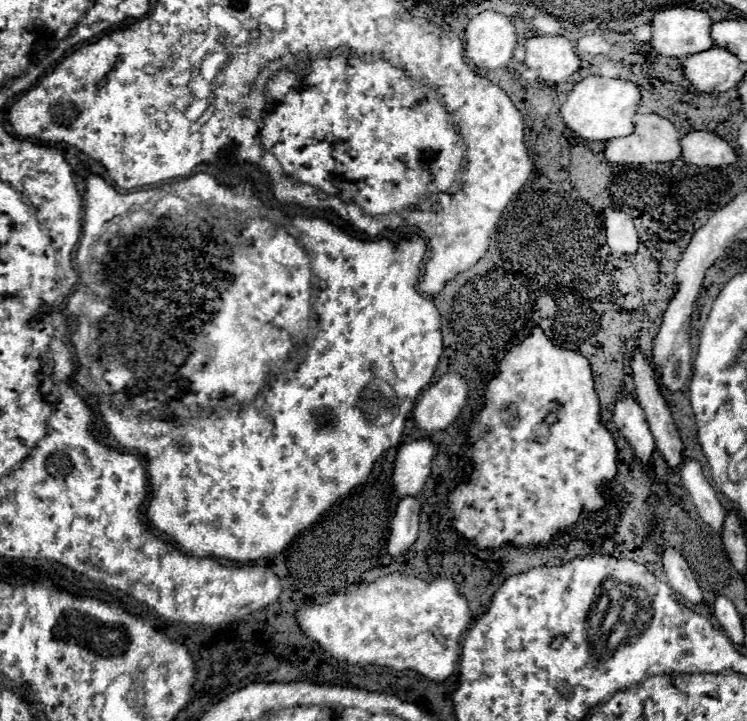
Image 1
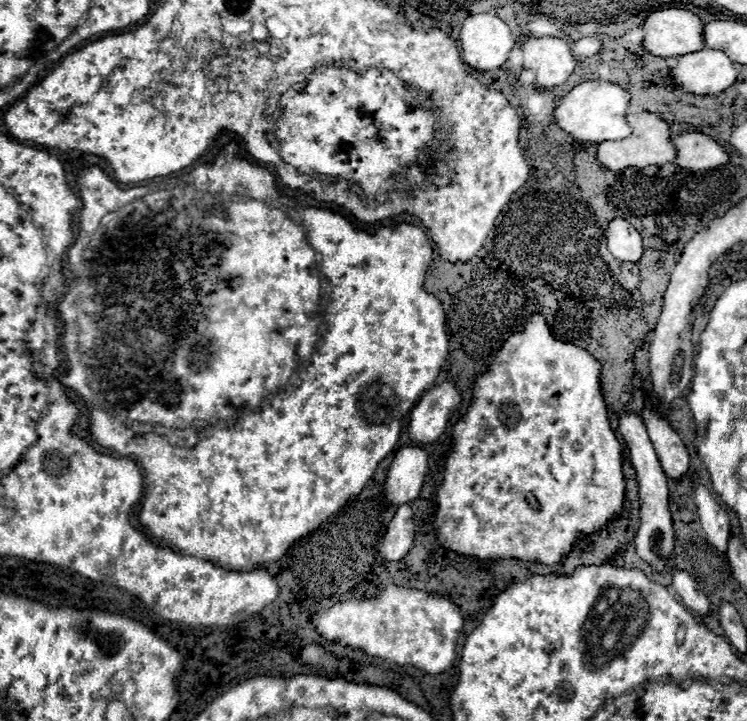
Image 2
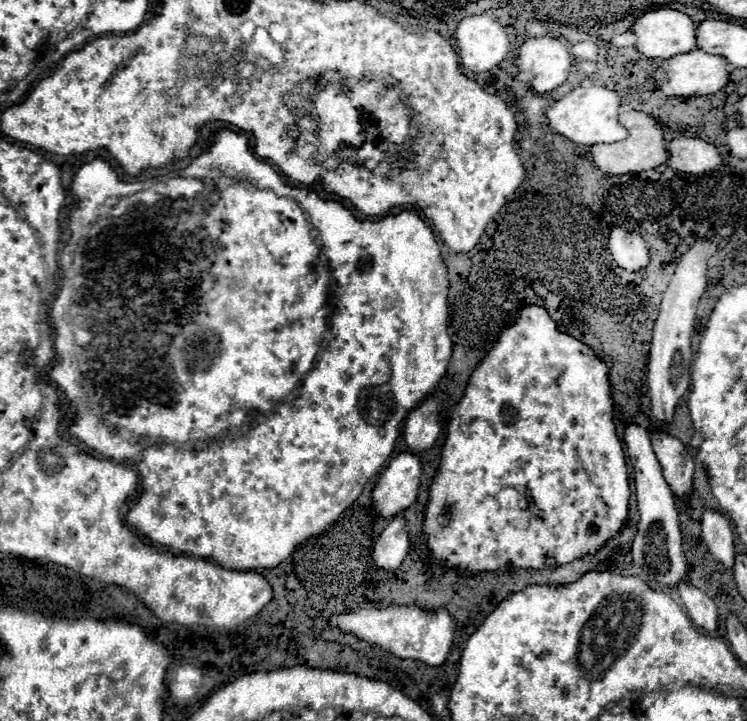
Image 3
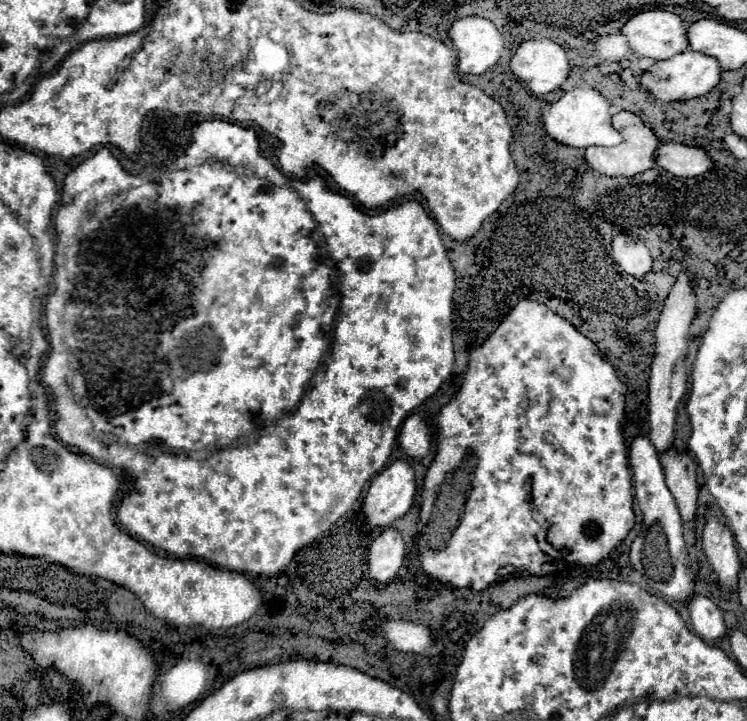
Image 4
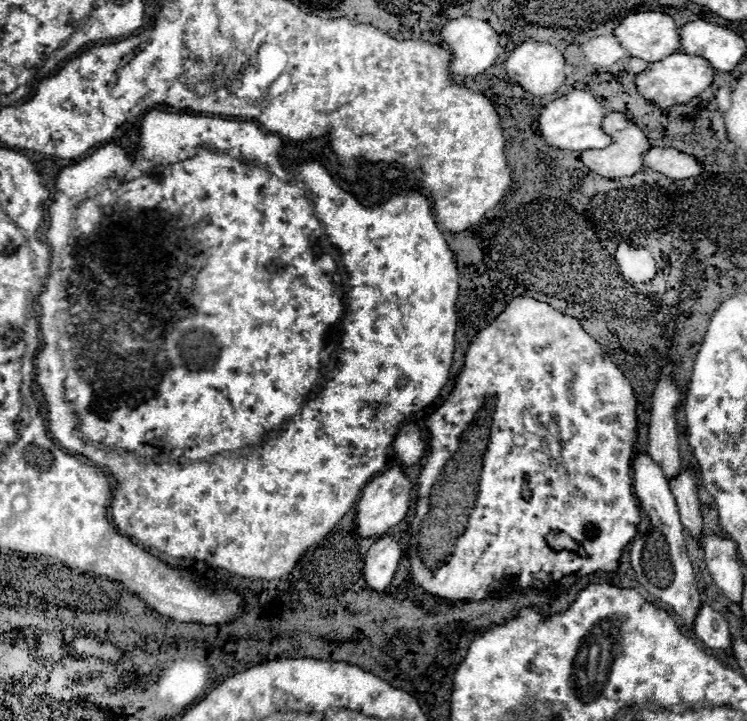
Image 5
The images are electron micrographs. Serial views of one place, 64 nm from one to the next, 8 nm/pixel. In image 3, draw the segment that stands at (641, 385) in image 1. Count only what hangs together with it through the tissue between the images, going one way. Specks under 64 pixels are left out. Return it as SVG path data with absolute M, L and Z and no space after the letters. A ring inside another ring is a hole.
M652 430L650 436L668 486L672 486L676 496L690 498L694 492L694 458L678 438L660 434L658 430Z

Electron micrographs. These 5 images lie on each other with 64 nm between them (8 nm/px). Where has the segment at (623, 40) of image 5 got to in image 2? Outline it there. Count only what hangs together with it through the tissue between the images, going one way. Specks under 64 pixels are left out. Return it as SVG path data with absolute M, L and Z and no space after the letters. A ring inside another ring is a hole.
M678 8L652 12L644 24L642 46L648 54L660 58L672 58L688 52L698 52L704 48L702 28L704 22L688 12Z

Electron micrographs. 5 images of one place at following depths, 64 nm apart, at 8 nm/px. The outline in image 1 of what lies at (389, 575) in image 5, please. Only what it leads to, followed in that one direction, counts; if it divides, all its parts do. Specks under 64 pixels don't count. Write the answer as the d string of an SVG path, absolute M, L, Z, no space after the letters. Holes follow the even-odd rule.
M414 496L398 502L394 518L390 522L390 536L386 548L390 556L400 556L408 552L410 546L416 542L420 530L420 510L422 504Z

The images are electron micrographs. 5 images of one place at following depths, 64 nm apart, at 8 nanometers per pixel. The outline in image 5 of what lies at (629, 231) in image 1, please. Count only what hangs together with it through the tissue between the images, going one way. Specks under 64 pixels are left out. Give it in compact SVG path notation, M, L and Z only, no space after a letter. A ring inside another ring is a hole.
M620 244L616 250L616 262L620 274L634 282L650 282L656 276L656 262L642 246L634 248L630 244Z

